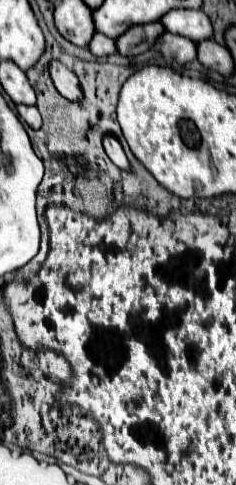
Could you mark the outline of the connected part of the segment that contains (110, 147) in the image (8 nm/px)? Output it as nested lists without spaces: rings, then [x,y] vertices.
[[[105,135],[105,137],[103,137],[103,147],[105,147],[107,157],[109,157],[119,169],[129,171],[129,161],[127,161],[127,157],[125,157],[125,153],[123,153],[123,147],[121,147],[121,143],[119,143],[113,135]]]

